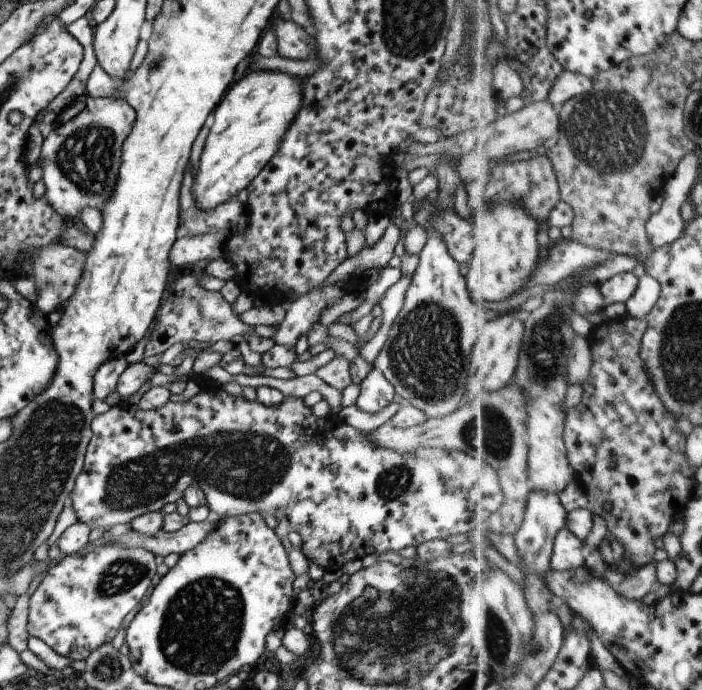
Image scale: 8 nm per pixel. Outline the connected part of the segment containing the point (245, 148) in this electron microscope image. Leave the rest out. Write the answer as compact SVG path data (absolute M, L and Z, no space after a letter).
M252 72L222 96L214 110L214 124L206 138L190 190L190 201L198 210L210 212L247 188L276 154L298 108L300 80L280 72Z

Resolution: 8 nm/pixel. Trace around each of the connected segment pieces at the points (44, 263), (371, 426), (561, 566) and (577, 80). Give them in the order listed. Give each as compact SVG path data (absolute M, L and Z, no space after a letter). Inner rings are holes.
M52 245L44 246L32 254L32 272L28 277L36 283L36 306L46 315L54 311L62 311L62 305L76 292L76 284L84 272L86 253L72 248L72 246Z
M390 403L376 414L368 414L364 410L360 410L356 404L342 408L335 416L346 424L355 427L363 432L375 430L383 423L390 419L394 419L394 414L398 411L401 405Z
M566 526L558 534L552 566L558 571L570 572L586 566L588 546L570 527Z
M565 70L562 76L554 82L554 88L552 88L548 100L555 107L561 109L568 101L579 96L584 96L584 94L590 93L594 89L594 78L579 72Z

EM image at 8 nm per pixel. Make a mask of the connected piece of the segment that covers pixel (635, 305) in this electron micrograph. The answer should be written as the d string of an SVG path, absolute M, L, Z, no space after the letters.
M650 273L641 278L638 292L626 303L627 315L646 319L656 308L663 294L663 286L660 280Z

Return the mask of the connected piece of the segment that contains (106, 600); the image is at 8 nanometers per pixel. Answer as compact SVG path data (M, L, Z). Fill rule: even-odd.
M116 543L116 546L114 546L114 544L112 544L112 546L110 546L110 544L108 544L108 546L98 546L96 550L92 550L92 552L86 554L86 556L66 556L66 558L62 558L56 566L50 566L50 568L48 568L46 576L30 597L27 624L29 636L40 638L40 640L46 642L46 644L60 656L66 656L66 658L72 658L72 660L86 660L96 648L100 648L103 644L110 644L112 642L112 639L116 636L121 627L122 620L126 618L126 614L130 614L130 612L136 608L138 602L144 598L144 594L148 592L152 578L156 574L156 566L156 556L154 556L152 552L148 552L148 550L144 550L144 548L124 548L124 546L120 546L120 543Z

